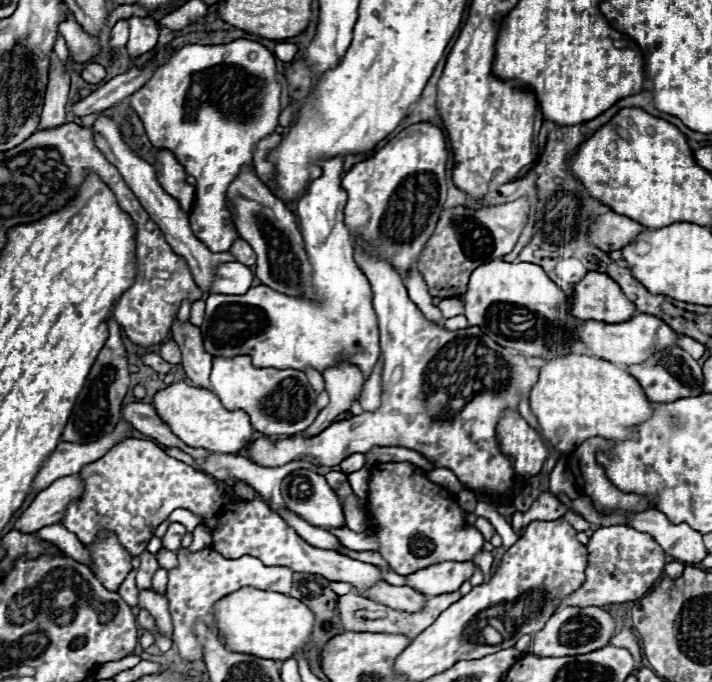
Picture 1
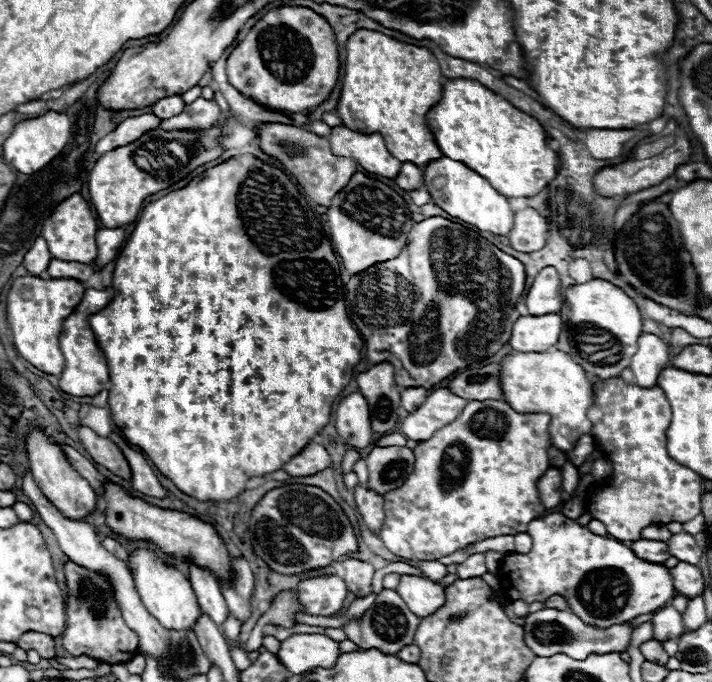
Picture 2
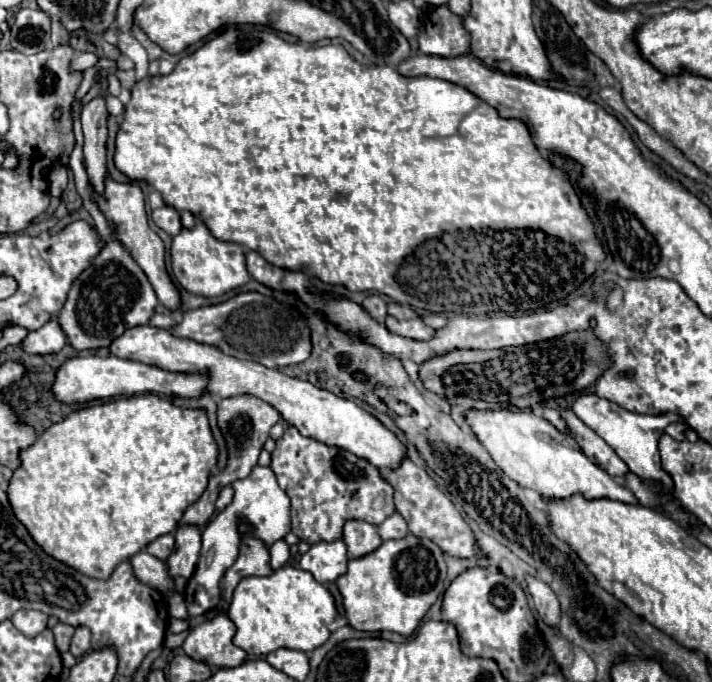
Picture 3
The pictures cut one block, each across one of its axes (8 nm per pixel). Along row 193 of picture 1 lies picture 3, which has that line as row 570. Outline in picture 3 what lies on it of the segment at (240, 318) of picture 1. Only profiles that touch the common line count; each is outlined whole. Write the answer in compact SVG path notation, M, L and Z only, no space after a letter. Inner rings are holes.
M342 540L312 544L306 554L302 554L300 568L310 572L318 582L334 582L346 572L346 546Z

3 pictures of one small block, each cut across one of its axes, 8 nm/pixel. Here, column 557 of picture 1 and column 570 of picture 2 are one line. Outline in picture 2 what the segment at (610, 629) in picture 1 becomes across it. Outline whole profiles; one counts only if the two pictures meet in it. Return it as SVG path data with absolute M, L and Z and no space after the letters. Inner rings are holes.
M544 608L534 614L524 616L524 644L536 654L536 656L554 656L554 654L566 654L574 660L584 660L588 654L608 654L608 652L622 652L628 648L632 626L630 624L618 624L610 626L606 630L586 626L578 616L574 616L570 610L554 610Z

